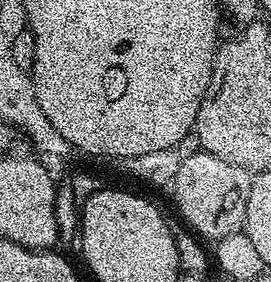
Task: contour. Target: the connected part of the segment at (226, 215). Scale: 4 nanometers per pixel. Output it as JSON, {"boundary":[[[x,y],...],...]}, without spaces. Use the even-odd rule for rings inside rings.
{"boundary":[[[199,153],[180,159],[178,176],[174,176],[170,193],[176,201],[183,225],[201,239],[215,240],[243,231],[246,204],[250,200],[253,175],[230,160],[218,160],[213,154]]]}

